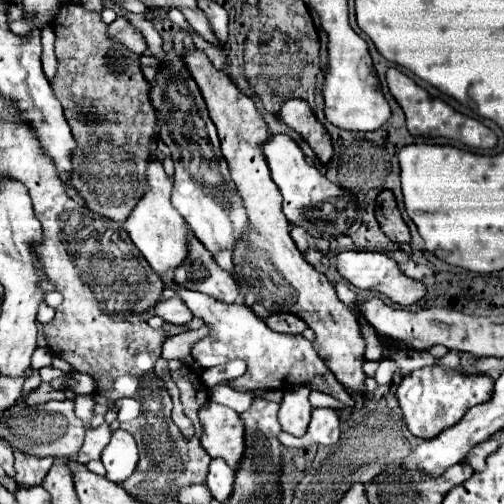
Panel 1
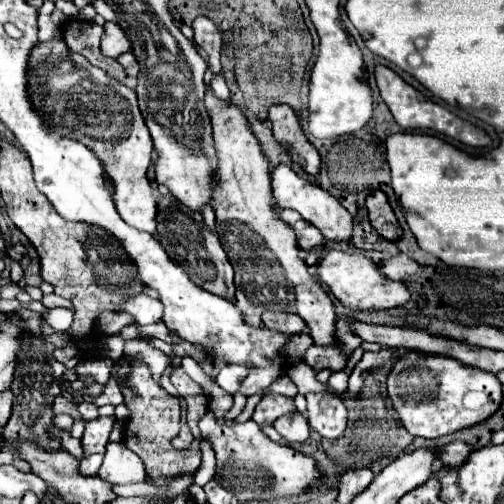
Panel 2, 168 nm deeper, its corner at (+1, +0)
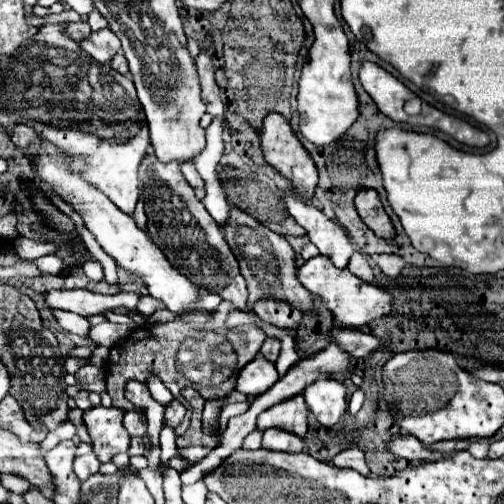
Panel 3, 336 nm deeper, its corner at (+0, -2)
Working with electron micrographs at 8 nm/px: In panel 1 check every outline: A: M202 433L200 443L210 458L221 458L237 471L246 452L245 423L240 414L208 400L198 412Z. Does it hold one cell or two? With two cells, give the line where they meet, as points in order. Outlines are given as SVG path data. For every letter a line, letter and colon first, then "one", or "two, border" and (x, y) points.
A: one

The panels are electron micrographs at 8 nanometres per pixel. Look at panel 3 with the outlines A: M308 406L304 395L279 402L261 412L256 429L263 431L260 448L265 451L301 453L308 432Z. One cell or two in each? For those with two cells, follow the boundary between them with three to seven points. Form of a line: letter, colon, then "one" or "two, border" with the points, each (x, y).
A: two, border (263, 431), (271, 427), (278, 427), (282, 430), (290, 431), (303, 439)

